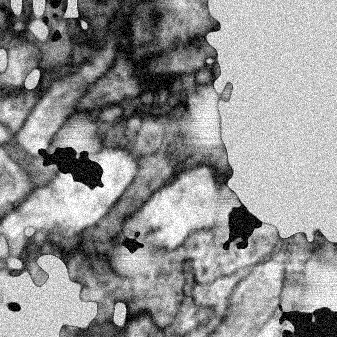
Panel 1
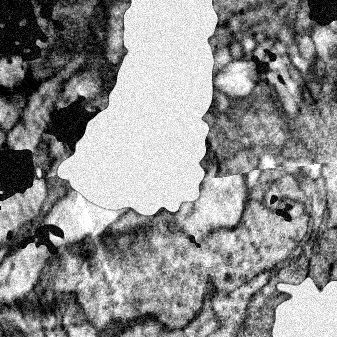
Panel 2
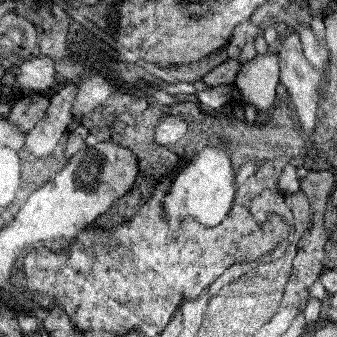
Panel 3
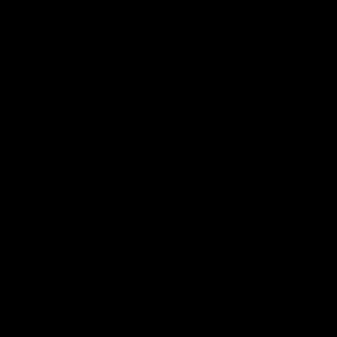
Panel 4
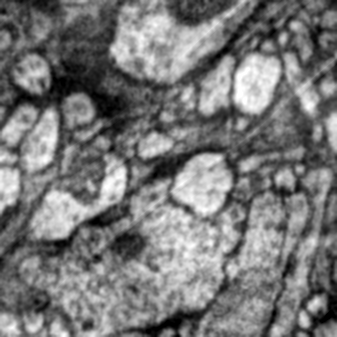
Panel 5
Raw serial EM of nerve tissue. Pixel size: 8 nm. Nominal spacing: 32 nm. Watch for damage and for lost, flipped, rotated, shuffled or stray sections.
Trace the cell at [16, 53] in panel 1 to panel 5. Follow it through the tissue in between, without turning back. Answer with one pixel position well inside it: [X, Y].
[33, 77]

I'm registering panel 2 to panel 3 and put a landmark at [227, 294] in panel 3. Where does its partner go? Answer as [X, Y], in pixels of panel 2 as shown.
[257, 300]

